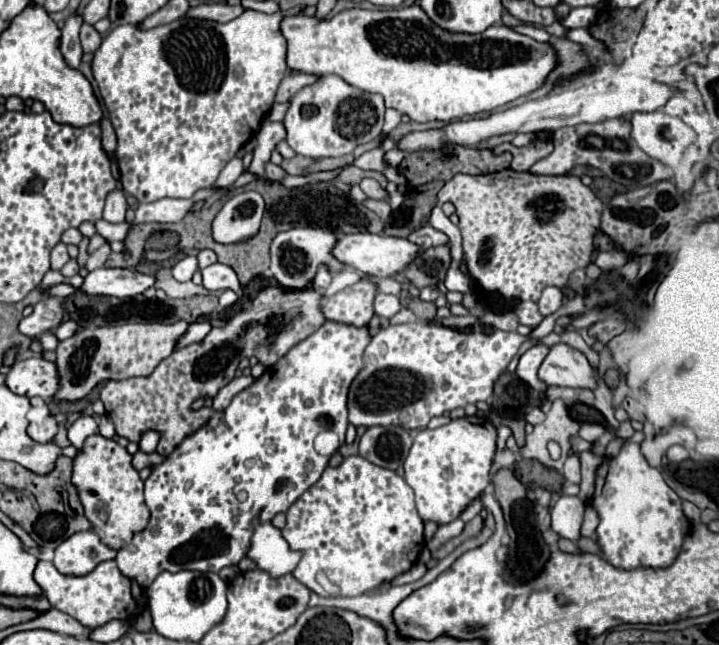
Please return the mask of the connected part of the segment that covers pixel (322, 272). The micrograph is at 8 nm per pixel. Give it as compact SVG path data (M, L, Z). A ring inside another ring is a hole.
M320 265L314 279L312 279L312 287L314 289L326 289L330 285L330 271L326 265Z

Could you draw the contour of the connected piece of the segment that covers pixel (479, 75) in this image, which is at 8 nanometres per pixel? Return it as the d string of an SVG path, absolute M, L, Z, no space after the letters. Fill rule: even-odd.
M420 5L374 11L346 9L332 19L322 21L304 15L284 17L282 33L288 41L288 67L292 71L314 75L334 73L352 87L368 93L380 93L386 101L386 107L394 107L418 123L436 119L446 123L452 119L462 119L466 115L494 111L542 87L548 73L558 67L558 55L550 43L538 43L506 25L492 25L478 35L450 33L438 29L438 25L434 25L420 9Z

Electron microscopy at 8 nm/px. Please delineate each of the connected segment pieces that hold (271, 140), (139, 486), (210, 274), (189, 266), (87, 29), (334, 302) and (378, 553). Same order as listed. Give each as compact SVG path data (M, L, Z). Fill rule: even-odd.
M264 121L260 131L256 133L256 149L254 149L254 159L252 159L252 165L248 171L256 173L256 175L264 175L262 173L262 165L266 165L266 161L270 159L270 153L274 149L274 145L278 141L282 141L286 137L286 129L284 129L284 123L282 121Z
M100 433L86 437L84 447L72 459L70 481L78 491L84 515L92 523L92 531L98 533L102 543L110 549L118 551L126 547L132 537L148 525L150 511L144 503L144 483L132 465L132 455L114 439L106 439Z
M212 263L206 269L202 269L202 285L208 291L224 291L224 289L240 291L240 281L234 269L222 263Z
M184 257L182 261L178 261L174 267L172 267L172 277L176 279L176 281L190 281L192 279L192 275L194 275L194 271L198 269L198 265L196 265L196 257Z
M84 23L82 29L80 29L80 41L82 41L84 53L94 53L94 51L100 47L102 37L100 37L100 33L98 33L92 25Z
M362 279L356 285L350 285L340 293L334 293L332 297L326 297L322 313L326 319L336 323L366 327L374 315L372 307L374 297L376 297L376 285Z
M360 455L346 457L338 467L326 467L322 477L288 509L286 521L282 535L292 549L302 551L294 577L318 595L330 595L318 581L320 573L338 587L338 595L362 595L406 573L418 561L424 547L424 523L414 507L414 491L410 485L394 471L382 469Z

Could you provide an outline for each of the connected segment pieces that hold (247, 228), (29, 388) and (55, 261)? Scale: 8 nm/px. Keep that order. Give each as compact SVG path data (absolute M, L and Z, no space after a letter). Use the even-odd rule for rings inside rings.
M244 191L230 197L212 221L212 237L222 245L242 243L260 229L264 199L256 191Z
M32 357L26 361L16 361L6 377L10 391L24 395L52 399L60 389L60 375L56 363L46 361L44 357Z
M58 243L58 245L52 249L52 267L54 267L56 271L60 271L68 259L70 259L70 255L68 255L68 251L66 251L66 245L64 245L64 243Z

